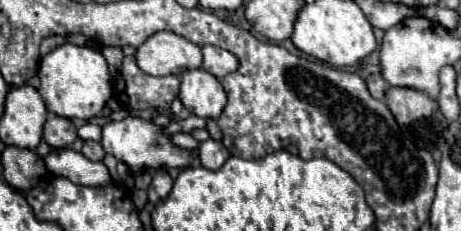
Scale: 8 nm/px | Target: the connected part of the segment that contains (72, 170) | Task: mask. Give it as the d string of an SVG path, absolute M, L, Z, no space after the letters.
M56 149L50 155L46 155L44 161L52 175L66 177L76 185L102 187L112 183L112 177L104 163L94 163L74 149Z

